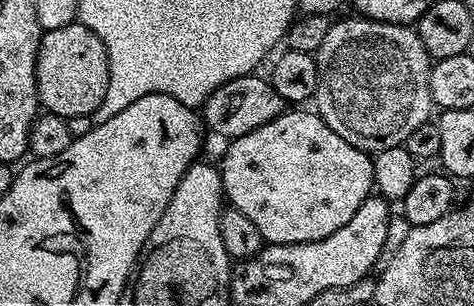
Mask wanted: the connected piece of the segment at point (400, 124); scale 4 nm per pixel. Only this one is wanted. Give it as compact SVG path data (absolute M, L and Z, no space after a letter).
M350 16L331 24L325 43L321 43L319 50L313 54L319 76L313 98L314 112L329 128L337 131L345 143L368 155L379 154L387 148L406 146L409 135L433 117L429 95L432 58L427 56L418 32L411 25L394 25L368 17Z

